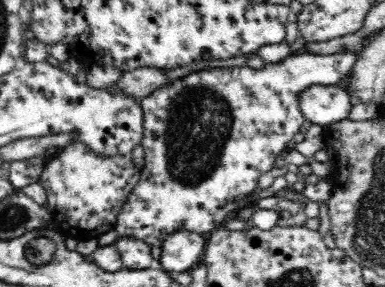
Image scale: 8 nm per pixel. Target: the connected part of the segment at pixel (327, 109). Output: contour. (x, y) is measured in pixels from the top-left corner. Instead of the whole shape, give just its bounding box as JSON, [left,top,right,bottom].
[299,85,353,126]

